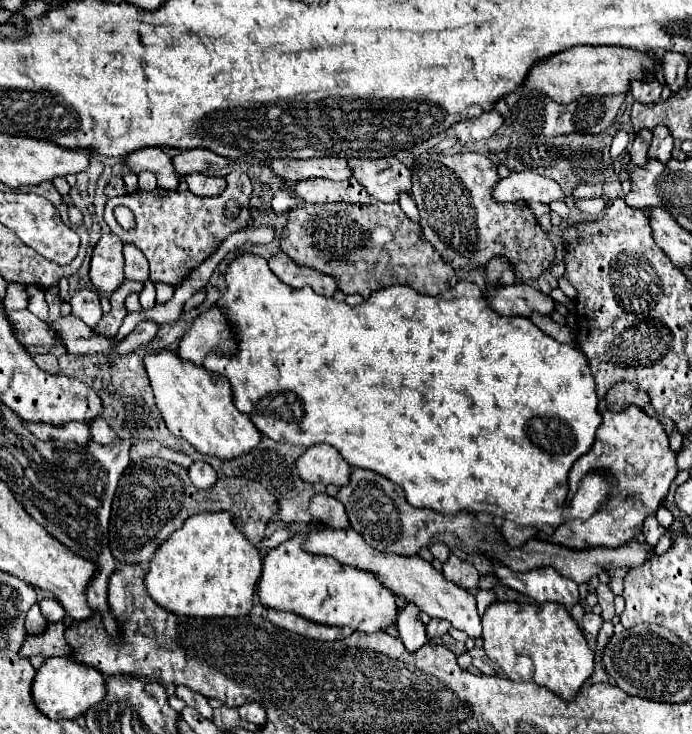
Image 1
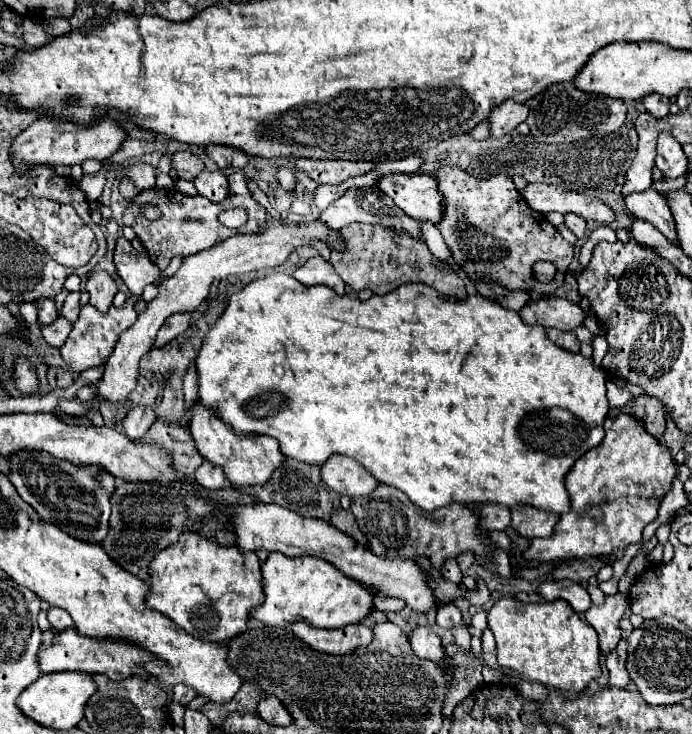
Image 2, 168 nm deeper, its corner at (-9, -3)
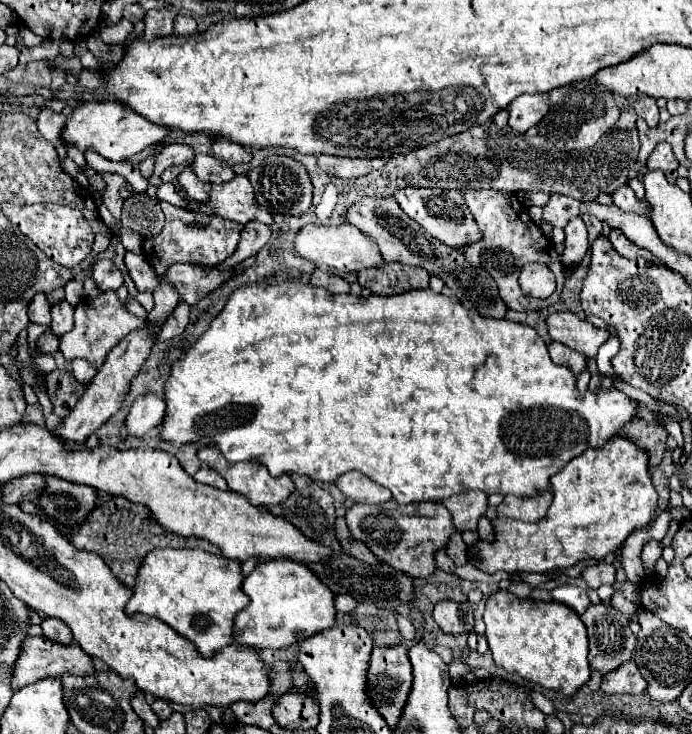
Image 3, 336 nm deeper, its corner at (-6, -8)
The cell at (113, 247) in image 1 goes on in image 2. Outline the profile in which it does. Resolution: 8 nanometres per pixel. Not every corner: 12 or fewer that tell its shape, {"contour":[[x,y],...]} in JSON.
{"contour":[[124,237],[116,241],[114,267],[132,295],[140,297],[162,271]]}

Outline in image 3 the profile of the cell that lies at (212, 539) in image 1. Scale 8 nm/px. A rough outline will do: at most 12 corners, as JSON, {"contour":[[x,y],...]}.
{"contour":[[157,548],[125,614],[163,620],[203,658],[249,604],[241,564]]}

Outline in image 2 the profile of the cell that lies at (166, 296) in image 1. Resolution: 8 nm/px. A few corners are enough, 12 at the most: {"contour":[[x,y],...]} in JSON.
{"contour":[[140,297],[106,315],[80,309],[60,347],[72,371],[100,365],[134,325]]}

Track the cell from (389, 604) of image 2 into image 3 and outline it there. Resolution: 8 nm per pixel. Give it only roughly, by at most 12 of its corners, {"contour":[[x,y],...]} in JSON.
{"contour":[[347,594],[335,596],[335,608],[349,614],[357,600]]}

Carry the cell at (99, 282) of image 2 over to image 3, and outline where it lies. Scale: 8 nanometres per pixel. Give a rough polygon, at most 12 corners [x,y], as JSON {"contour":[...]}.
{"contour":[[99,258],[91,276],[97,286],[117,290],[123,284],[121,270],[113,260]]}

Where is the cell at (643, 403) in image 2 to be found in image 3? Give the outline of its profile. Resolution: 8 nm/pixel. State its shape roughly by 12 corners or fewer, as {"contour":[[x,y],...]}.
{"contour":[[637,418],[621,436],[649,454],[649,470],[661,464],[665,428]]}

